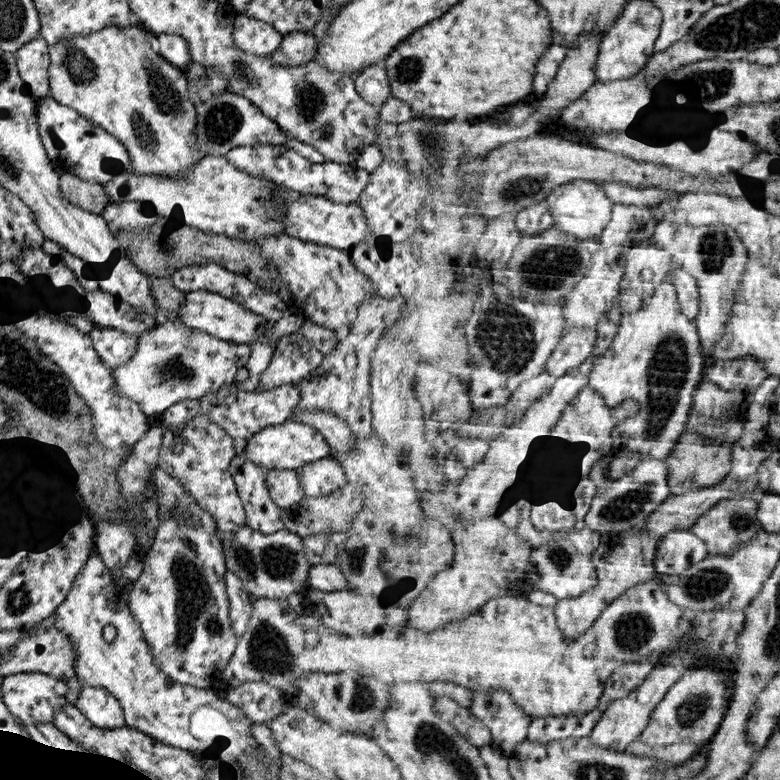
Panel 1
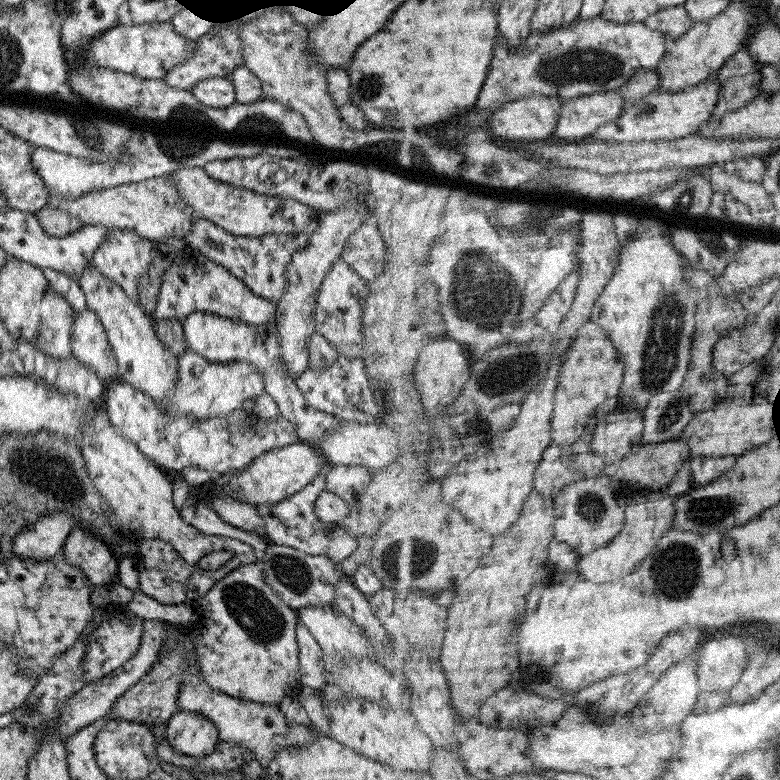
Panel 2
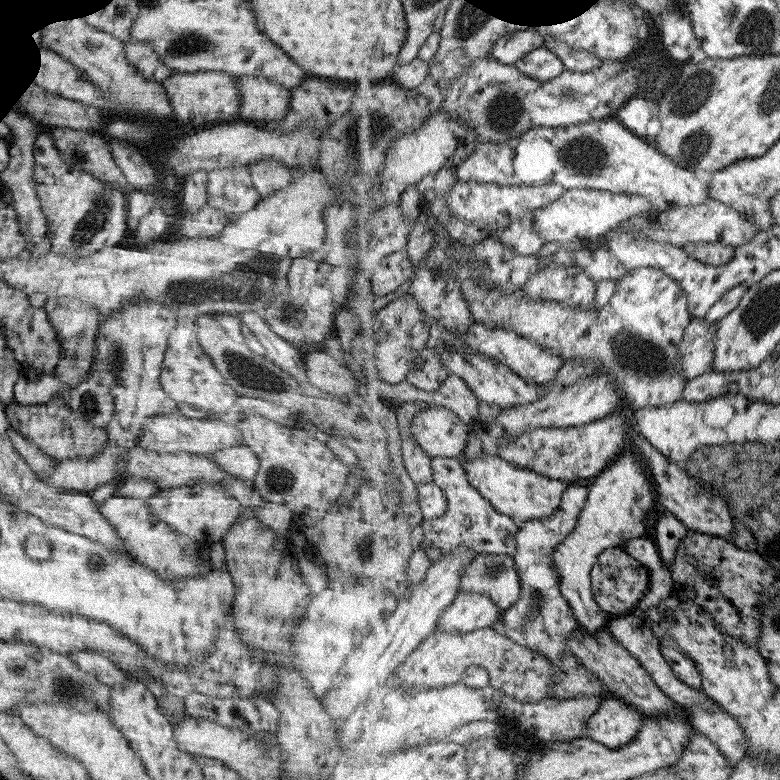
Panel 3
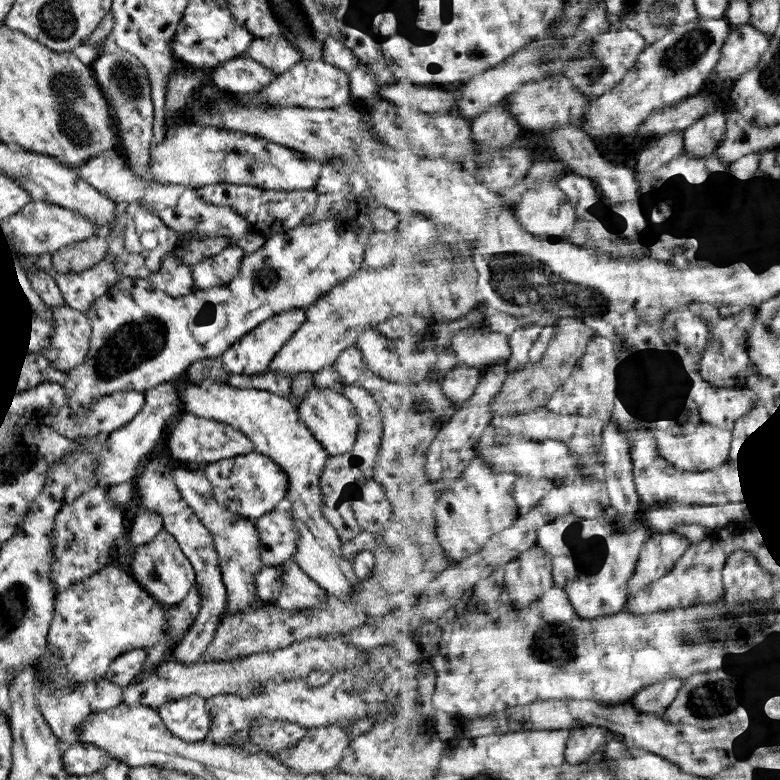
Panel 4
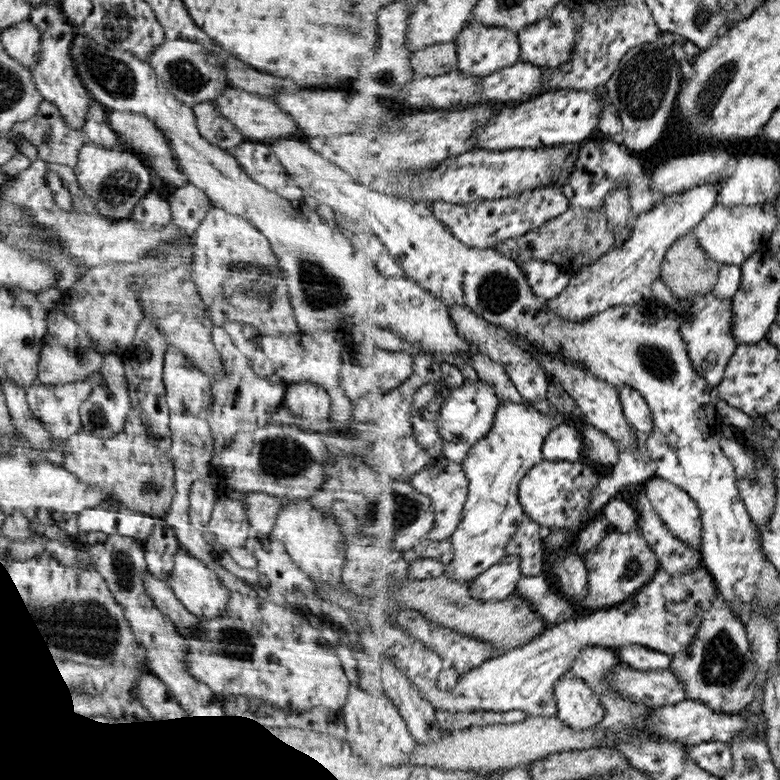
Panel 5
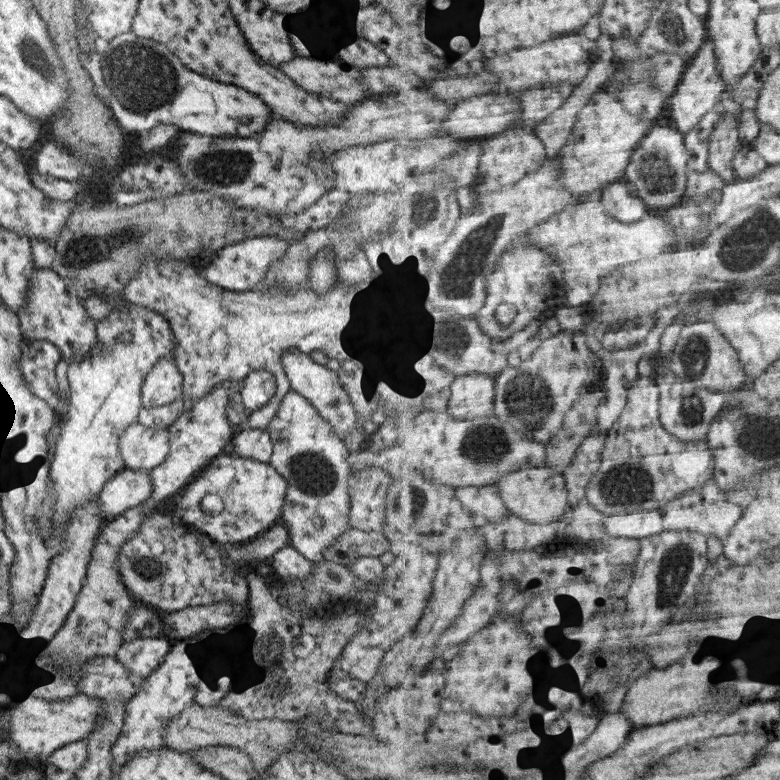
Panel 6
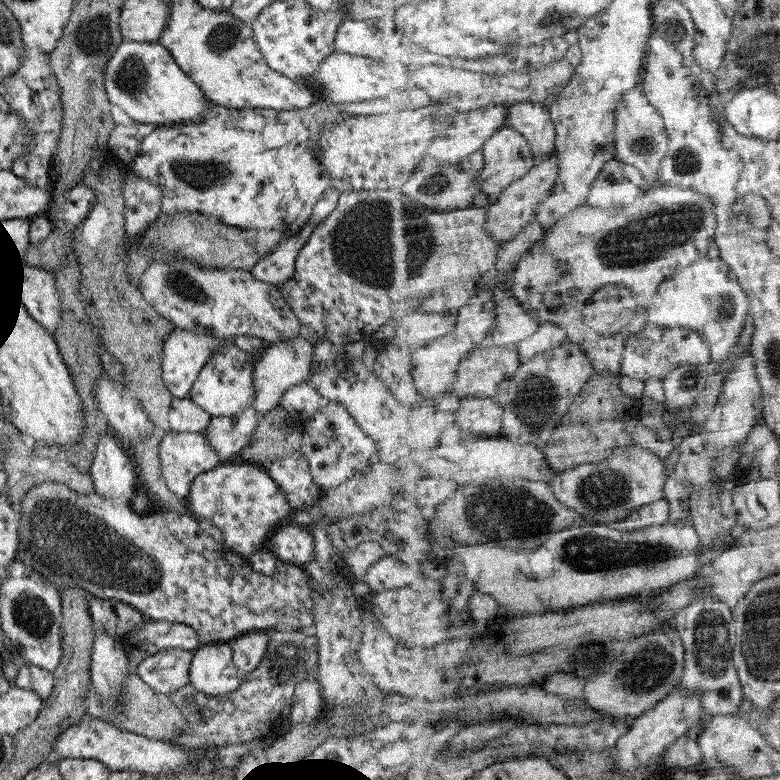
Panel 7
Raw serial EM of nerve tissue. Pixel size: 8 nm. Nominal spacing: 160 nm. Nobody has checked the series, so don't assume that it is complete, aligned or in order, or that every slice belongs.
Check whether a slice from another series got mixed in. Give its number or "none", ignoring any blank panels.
none

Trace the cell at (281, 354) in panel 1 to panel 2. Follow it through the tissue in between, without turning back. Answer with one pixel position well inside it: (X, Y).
(294, 320)

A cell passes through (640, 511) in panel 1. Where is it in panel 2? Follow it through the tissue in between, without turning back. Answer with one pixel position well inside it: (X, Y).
(666, 417)

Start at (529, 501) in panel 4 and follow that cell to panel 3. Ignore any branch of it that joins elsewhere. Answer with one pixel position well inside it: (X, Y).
(239, 462)

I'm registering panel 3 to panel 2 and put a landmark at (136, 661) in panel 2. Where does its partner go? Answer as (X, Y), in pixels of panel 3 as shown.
(672, 669)

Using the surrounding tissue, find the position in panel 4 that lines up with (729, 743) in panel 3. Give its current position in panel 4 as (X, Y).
(73, 742)

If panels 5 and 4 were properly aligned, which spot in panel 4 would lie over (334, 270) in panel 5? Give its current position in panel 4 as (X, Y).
(439, 262)

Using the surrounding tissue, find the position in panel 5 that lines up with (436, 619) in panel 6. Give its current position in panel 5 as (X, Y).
(348, 620)

